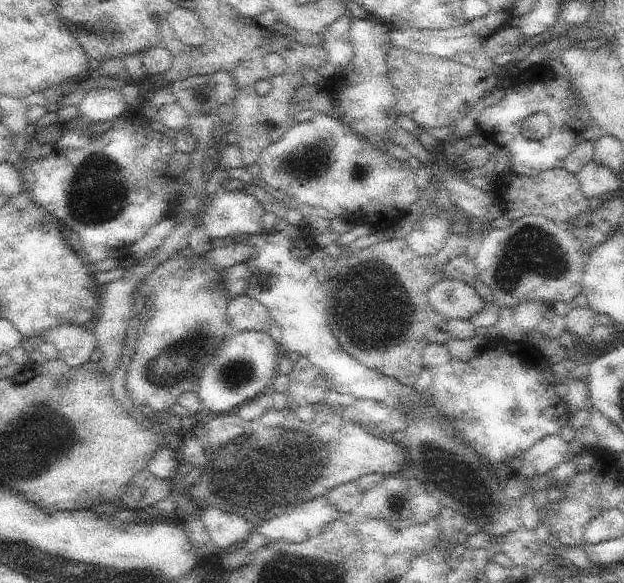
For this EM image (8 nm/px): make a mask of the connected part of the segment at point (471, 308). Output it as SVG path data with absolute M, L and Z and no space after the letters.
M441 279L427 293L433 308L448 319L470 319L486 307L475 287L457 279Z

